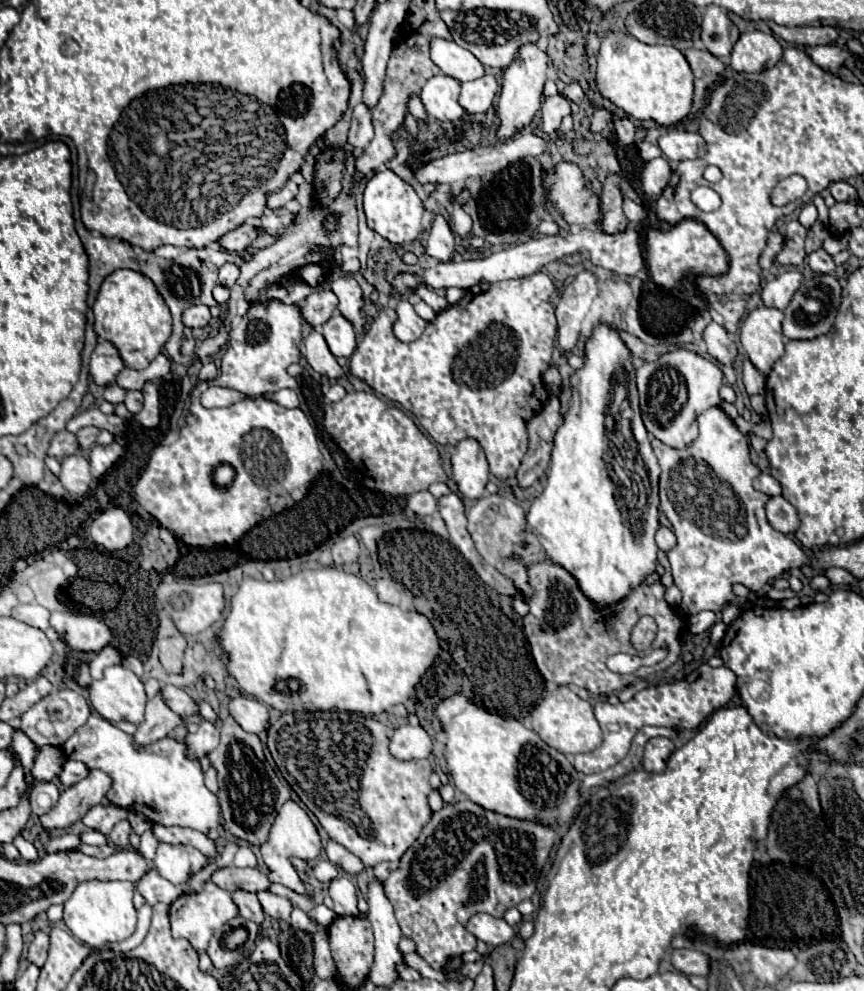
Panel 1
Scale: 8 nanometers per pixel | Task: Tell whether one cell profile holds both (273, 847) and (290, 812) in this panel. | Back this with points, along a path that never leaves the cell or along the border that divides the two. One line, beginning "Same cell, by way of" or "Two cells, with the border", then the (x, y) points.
Same cell, by way of (281, 830)

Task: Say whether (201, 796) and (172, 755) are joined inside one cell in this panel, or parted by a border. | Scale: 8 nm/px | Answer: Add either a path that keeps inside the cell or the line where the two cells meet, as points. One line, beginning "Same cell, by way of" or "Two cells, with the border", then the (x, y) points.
Same cell, by way of (197, 796)

